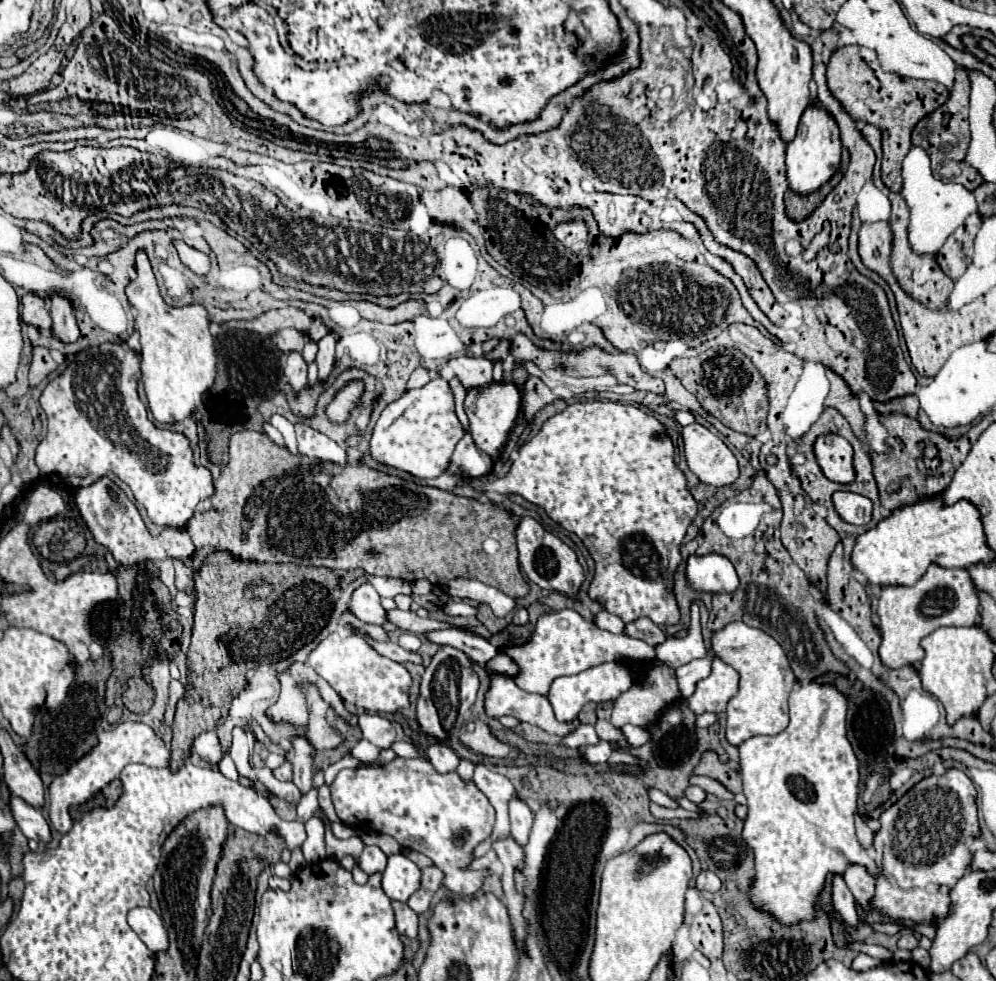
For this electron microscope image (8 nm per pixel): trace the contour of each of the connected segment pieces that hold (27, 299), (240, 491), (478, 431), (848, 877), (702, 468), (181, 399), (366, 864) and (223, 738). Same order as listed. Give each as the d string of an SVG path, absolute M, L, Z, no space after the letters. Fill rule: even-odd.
M26 294L22 298L22 320L30 326L36 326L40 332L50 330L50 314L44 308L44 300L36 294Z
M252 430L236 432L230 438L230 462L226 464L222 476L216 480L214 486L216 486L214 496L206 502L200 502L196 506L194 518L190 518L190 522L186 524L186 532L190 534L190 538L196 546L196 552L192 556L192 568L194 570L198 570L198 566L202 566L206 556L210 556L214 550L226 550L226 552L234 554L234 558L242 558L242 560L248 560L248 562L270 562L270 564L288 564L288 562L292 562L292 564L298 564L298 566L324 566L324 568L342 568L342 570L362 568L362 570L366 570L368 574L374 574L374 576L392 576L392 578L402 578L406 582L414 582L416 578L418 580L424 578L424 580L428 580L436 586L444 586L444 582L464 576L464 578L472 578L472 580L478 580L482 584L494 586L494 588L498 588L504 594L510 594L514 598L528 594L528 584L526 584L526 580L520 572L520 566L518 566L518 550L516 550L516 538L514 538L514 530L516 530L514 516L510 516L508 512L496 508L492 502L480 504L478 500L458 498L454 494L448 494L448 492L444 494L440 490L436 492L430 486L418 486L418 484L408 482L408 480L400 480L400 478L394 478L394 476L388 476L388 474L382 474L382 472L374 472L374 470L366 468L360 462L346 464L346 466L336 466L336 464L328 464L328 462L322 462L322 460L316 460L316 458L302 456L302 454L292 456L288 452L288 448L276 446L270 440L270 436L260 434L260 432L252 432ZM484 542L496 542L498 544L496 552L488 554L484 550ZM368 548L378 550L378 556L370 556Z
M492 382L488 388L468 390L464 410L470 418L470 432L472 432L474 444L480 450L480 454L484 454L488 458L498 458L506 440L508 440L508 434L514 428L518 414L520 414L520 392L518 392L518 388L510 382L504 382L504 384Z
M854 864L850 866L846 872L844 872L844 882L848 884L850 892L854 894L856 902L866 910L870 912L872 906L870 906L870 900L874 898L874 886L876 886L876 880L866 872L866 868Z
M700 424L684 426L684 454L688 468L704 484L730 486L738 478L738 462L732 450Z
M138 252L136 256L136 280L128 284L126 296L136 308L134 328L138 330L142 344L140 374L148 408L160 424L182 422L202 404L202 398L216 376L216 348L208 330L208 314L200 304L186 308L168 306L160 296L152 266L144 252Z
M366 846L364 852L358 856L358 866L370 876L376 872L384 872L386 868L386 854L376 846Z
M230 717L224 720L222 726L217 729L217 734L220 739L223 756L225 756L231 748L232 744L232 731L234 727L241 727L247 729L247 723L244 719L231 719ZM229 719L229 720L228 720ZM232 721L232 722L231 722Z

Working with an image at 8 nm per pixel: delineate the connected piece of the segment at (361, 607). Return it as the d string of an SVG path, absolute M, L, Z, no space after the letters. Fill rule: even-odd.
M364 582L352 592L350 610L362 620L370 624L382 626L386 622L386 610L380 606L380 596L370 582Z

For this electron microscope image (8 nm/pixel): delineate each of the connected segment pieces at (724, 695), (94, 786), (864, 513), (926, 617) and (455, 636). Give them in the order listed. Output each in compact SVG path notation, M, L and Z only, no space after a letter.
M720 658L712 660L712 674L698 682L696 692L688 698L688 708L698 716L704 712L722 714L726 702L738 692L738 672Z
M120 722L116 728L98 732L98 746L86 754L82 760L78 760L74 766L70 766L62 776L56 776L50 784L50 822L52 828L60 834L66 834L70 830L70 804L84 804L88 802L96 792L100 792L104 786L108 786L112 780L116 780L126 764L146 764L152 768L166 768L170 764L170 750L164 746L162 738L154 734L154 730L148 724L142 722Z
M834 492L832 494L834 510L848 524L868 524L872 516L872 502L860 494L852 492Z
M932 564L914 586L884 586L876 608L882 638L878 656L882 666L892 670L902 666L918 668L924 656L920 640L942 626L974 626L980 618L978 606L978 594L966 568L940 568Z
M446 628L446 630L432 630L430 634L422 634L428 642L436 644L436 646L454 646L458 650L462 650L468 658L472 658L474 662L478 662L480 666L484 666L490 658L494 658L496 654L496 646L492 646L488 640L478 638L470 632L464 630L456 630L456 628Z

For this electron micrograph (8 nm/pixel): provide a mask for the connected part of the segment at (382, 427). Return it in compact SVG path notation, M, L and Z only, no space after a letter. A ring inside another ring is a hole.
M434 376L424 388L404 392L382 410L372 430L370 456L384 466L412 474L418 480L436 478L448 468L450 456L462 436L464 430L454 412L452 390L442 376Z

